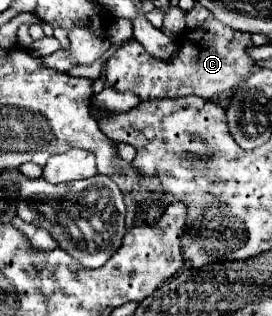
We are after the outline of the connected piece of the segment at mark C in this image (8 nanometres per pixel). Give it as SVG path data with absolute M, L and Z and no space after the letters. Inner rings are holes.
M208 17L204 27L184 29L180 45L172 59L156 59L140 47L132 37L128 39L104 65L106 83L116 91L136 93L140 99L160 99L160 97L186 97L198 95L202 99L212 99L228 89L238 87L256 67L256 61L250 57L250 49L256 47L252 33L236 31L214 17ZM201 41L201 43L192 43Z

